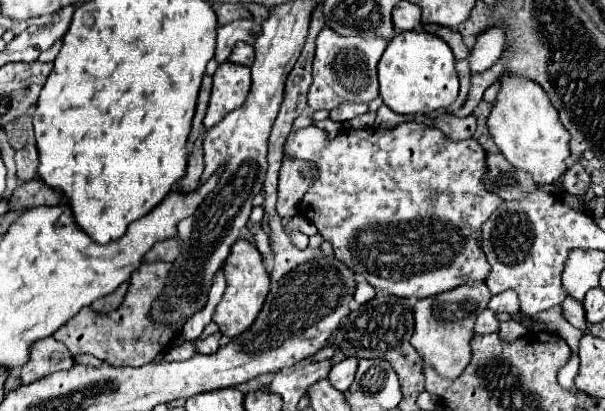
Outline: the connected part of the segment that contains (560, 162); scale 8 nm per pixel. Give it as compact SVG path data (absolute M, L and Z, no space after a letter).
M505 73L501 77L501 91L497 95L495 107L487 119L487 127L495 145L507 157L507 161L511 165L517 165L517 169L531 173L535 183L553 185L567 171L571 155L569 133L563 129L559 113L551 105L547 93L543 93L537 83Z

